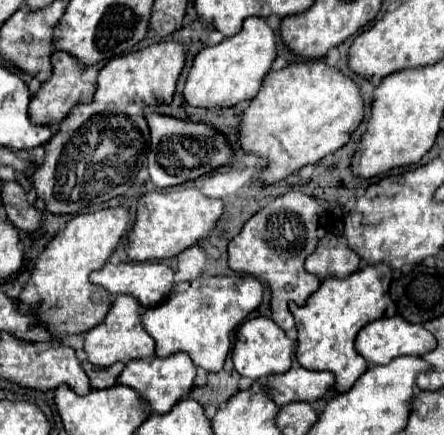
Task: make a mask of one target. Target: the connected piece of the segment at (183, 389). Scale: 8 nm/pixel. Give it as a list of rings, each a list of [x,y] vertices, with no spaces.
[[[174,353],[164,359],[148,357],[148,359],[136,359],[126,363],[122,375],[118,377],[118,383],[136,389],[150,403],[154,413],[168,413],[180,399],[184,399],[194,389],[194,377],[196,377],[196,367],[190,355]]]

